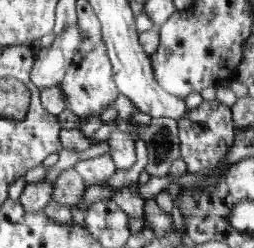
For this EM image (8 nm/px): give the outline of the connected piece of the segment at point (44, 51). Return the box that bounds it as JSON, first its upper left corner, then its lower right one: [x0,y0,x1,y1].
[32,23,80,90]

